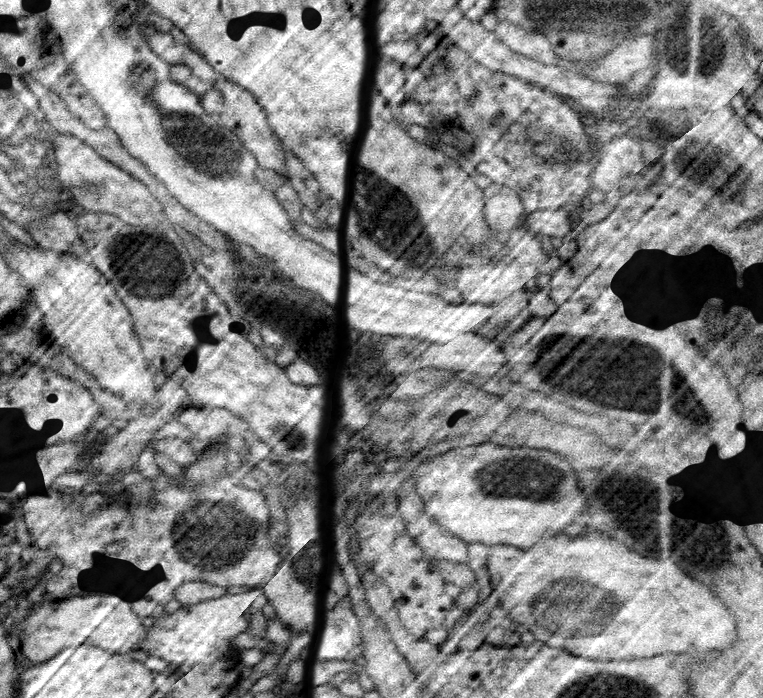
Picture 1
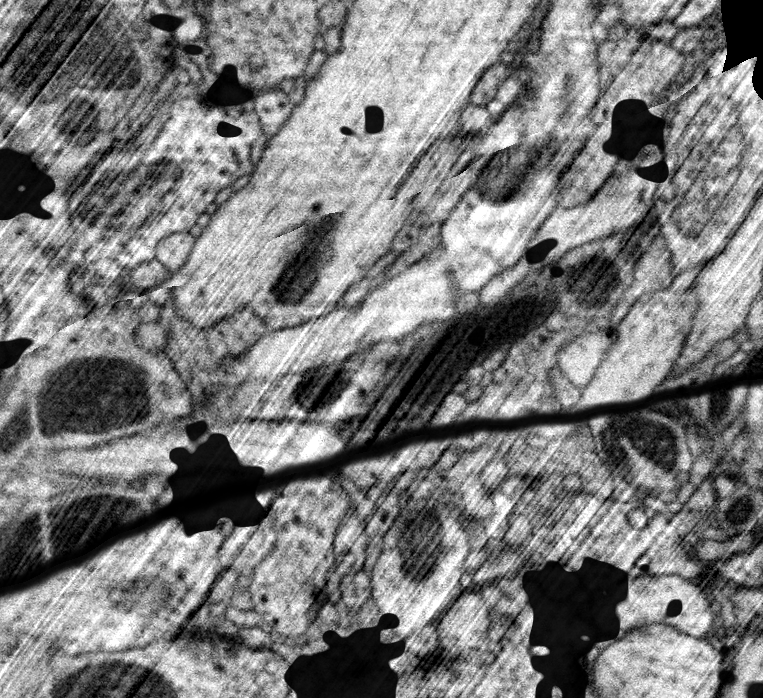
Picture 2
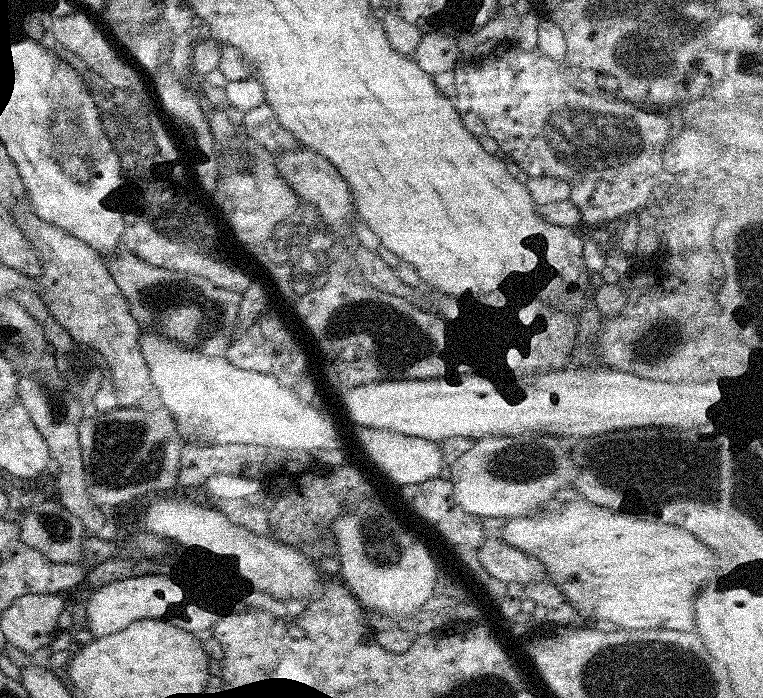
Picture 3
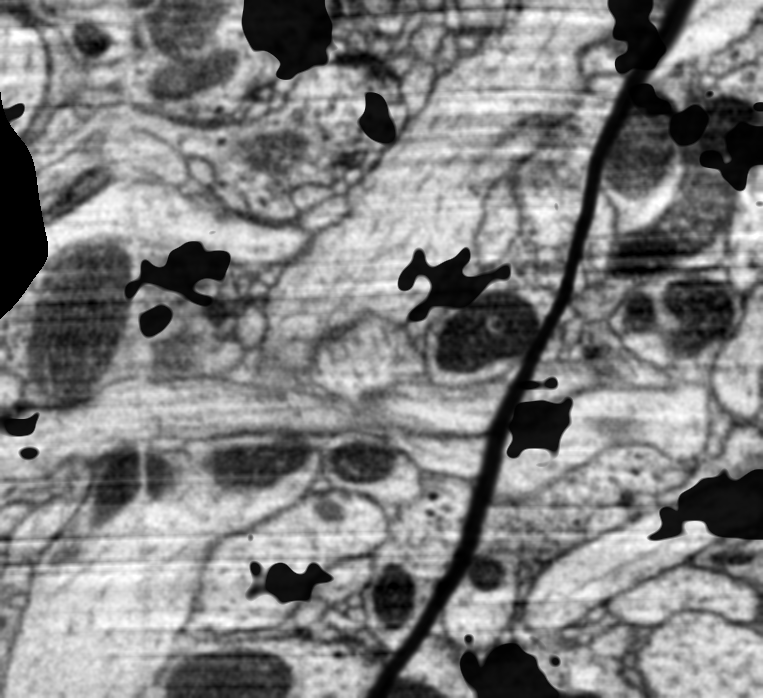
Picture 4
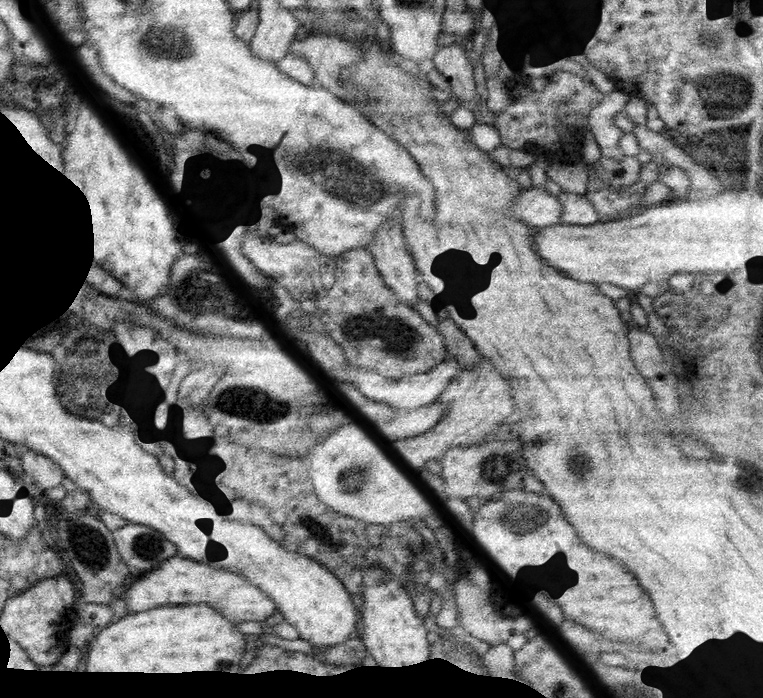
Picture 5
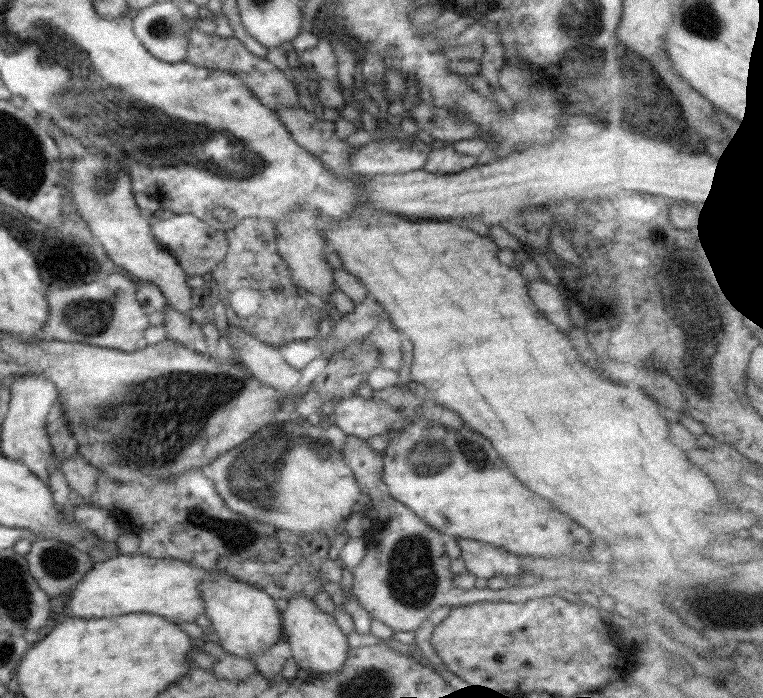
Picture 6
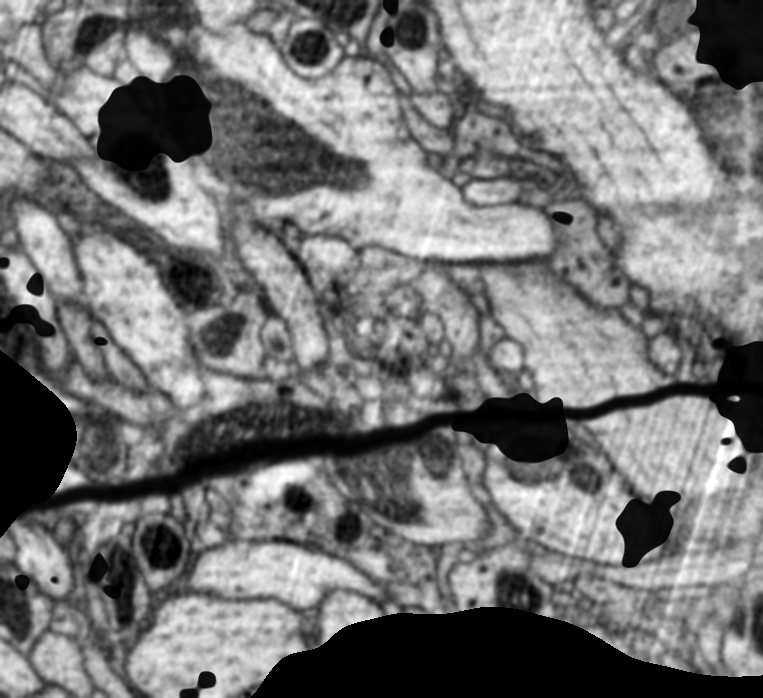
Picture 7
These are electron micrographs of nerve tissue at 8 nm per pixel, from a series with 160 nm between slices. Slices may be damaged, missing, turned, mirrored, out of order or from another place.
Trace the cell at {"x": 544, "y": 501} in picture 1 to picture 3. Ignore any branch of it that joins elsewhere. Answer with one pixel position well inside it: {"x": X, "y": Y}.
{"x": 510, "y": 477}

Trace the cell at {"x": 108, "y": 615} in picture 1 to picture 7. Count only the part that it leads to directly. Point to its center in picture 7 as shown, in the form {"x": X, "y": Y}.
{"x": 300, "y": 579}

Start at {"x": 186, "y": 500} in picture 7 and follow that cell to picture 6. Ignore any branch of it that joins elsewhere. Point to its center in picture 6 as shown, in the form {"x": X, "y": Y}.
{"x": 79, "y": 474}

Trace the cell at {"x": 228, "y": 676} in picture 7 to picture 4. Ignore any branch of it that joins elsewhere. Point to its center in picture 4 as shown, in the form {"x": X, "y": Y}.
{"x": 716, "y": 675}

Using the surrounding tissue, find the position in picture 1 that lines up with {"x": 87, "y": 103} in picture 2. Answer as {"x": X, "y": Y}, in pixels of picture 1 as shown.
{"x": 581, "y": 49}

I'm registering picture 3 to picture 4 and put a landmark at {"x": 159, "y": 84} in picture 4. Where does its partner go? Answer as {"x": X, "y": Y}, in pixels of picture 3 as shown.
{"x": 702, "y": 75}

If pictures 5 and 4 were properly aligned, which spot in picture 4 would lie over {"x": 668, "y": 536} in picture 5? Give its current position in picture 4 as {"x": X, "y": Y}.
{"x": 199, "y": 522}

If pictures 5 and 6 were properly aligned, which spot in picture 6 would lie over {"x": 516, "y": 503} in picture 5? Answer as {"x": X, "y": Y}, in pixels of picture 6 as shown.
{"x": 433, "y": 446}

